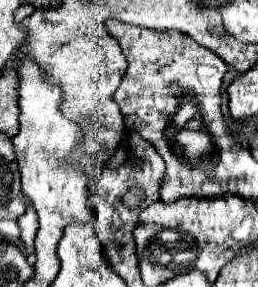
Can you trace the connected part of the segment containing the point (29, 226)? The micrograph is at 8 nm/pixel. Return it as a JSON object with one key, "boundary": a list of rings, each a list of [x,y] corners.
{"boundary":[[[28,203],[26,213],[18,219],[18,227],[20,227],[20,239],[24,241],[24,245],[30,253],[34,249],[34,237],[36,237],[36,231],[38,231],[38,217],[36,217],[30,203]]]}

